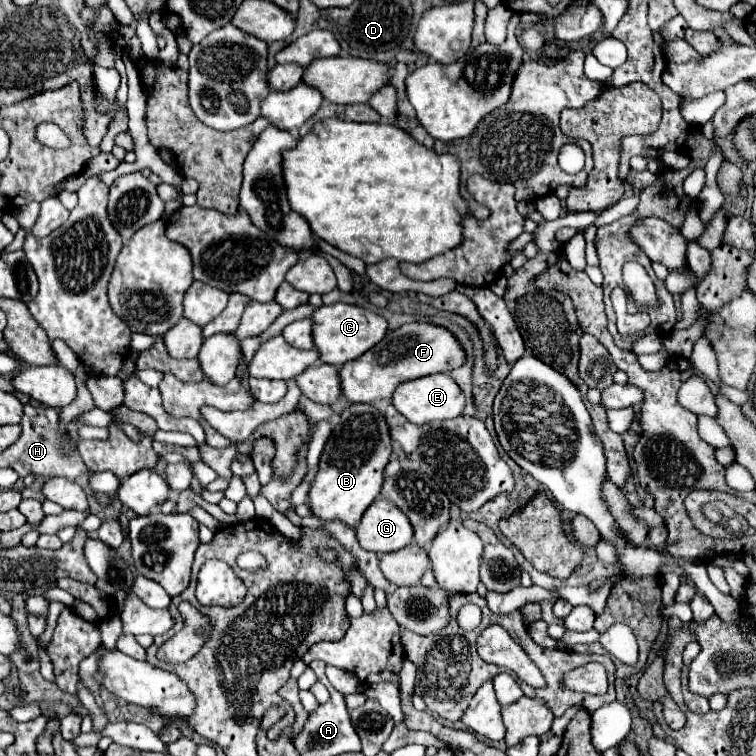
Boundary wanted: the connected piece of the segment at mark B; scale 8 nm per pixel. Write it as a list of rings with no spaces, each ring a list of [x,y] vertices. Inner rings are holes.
[[[355,403],[349,409],[345,409],[341,413],[341,421],[335,425],[325,451],[321,455],[321,463],[319,463],[319,471],[315,475],[315,481],[311,483],[307,501],[311,507],[311,513],[321,519],[321,521],[341,521],[347,527],[355,529],[361,515],[365,513],[365,509],[375,501],[375,497],[381,491],[383,485],[383,469],[391,459],[391,437],[389,437],[389,429],[385,423],[385,417],[367,403]]]

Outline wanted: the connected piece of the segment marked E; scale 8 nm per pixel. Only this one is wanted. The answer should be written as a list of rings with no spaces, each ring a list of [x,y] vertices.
[[[435,373],[429,377],[419,377],[413,381],[405,381],[397,385],[393,393],[393,407],[411,423],[423,425],[427,421],[443,421],[443,419],[455,419],[463,413],[465,407],[465,395],[461,393],[459,385],[453,381],[447,373]]]

